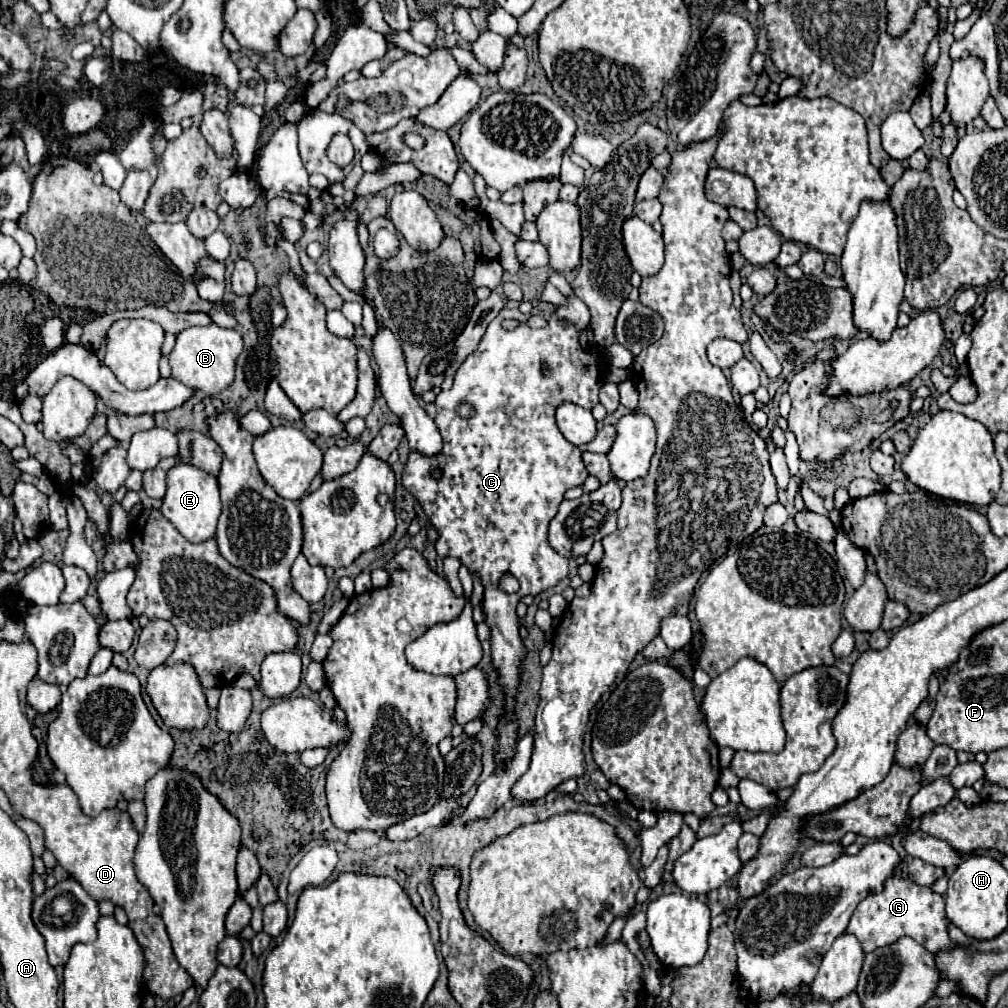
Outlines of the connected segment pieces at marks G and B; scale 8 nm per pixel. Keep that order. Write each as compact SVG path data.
M891 876L885 882L885 890L881 894L867 896L857 910L851 916L851 922L847 926L847 932L853 932L859 940L865 952L873 952L873 948L893 944L893 940L901 936L913 936L921 946L925 946L929 952L949 952L951 940L947 934L949 918L945 914L945 900L943 896L935 894L927 886L913 884L909 878Z
M217 324L193 326L177 334L175 348L169 354L171 376L191 390L201 390L207 396L223 392L235 378L235 362L243 350L243 340L237 330L219 328Z

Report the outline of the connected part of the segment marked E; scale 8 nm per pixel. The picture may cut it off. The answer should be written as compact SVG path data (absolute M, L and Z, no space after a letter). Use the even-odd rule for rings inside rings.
M177 460L177 464L167 472L167 494L159 512L189 540L189 542L203 542L215 536L217 520L221 514L221 500L219 500L219 484L217 478L207 474L205 470Z

